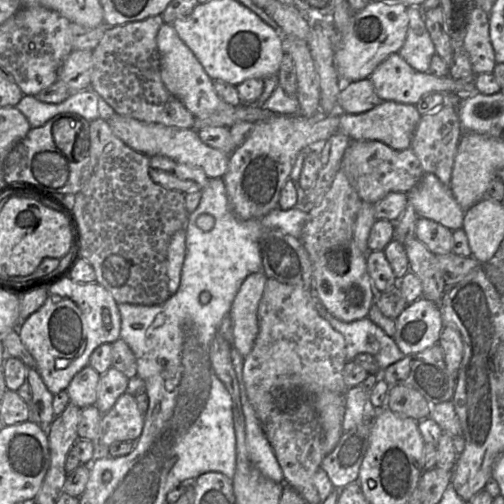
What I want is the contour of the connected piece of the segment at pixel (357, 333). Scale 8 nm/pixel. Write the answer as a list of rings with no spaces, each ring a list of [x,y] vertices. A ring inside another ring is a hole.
[[[316,296],[315,300],[319,315],[344,337],[347,362],[358,354],[368,353],[376,359],[380,371],[384,371],[389,365],[404,358],[394,339],[370,318],[344,322],[331,315]]]

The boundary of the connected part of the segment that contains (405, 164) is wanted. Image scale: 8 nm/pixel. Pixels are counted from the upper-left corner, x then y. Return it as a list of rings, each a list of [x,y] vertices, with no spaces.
[[[377,140],[351,141],[341,162],[341,168],[363,202],[377,204],[392,192],[409,194],[425,174],[411,148],[395,150]]]

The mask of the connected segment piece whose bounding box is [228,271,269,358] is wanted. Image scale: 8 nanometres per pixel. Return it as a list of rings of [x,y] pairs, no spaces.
[[[263,271],[248,275],[228,312],[232,322],[232,348],[243,358],[251,352],[258,335],[258,306],[268,279]]]

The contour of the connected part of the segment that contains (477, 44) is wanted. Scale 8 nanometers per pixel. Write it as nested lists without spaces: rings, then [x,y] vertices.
[[[479,7],[471,12],[463,48],[469,54],[475,75],[493,73],[496,61],[489,34],[489,14]]]

